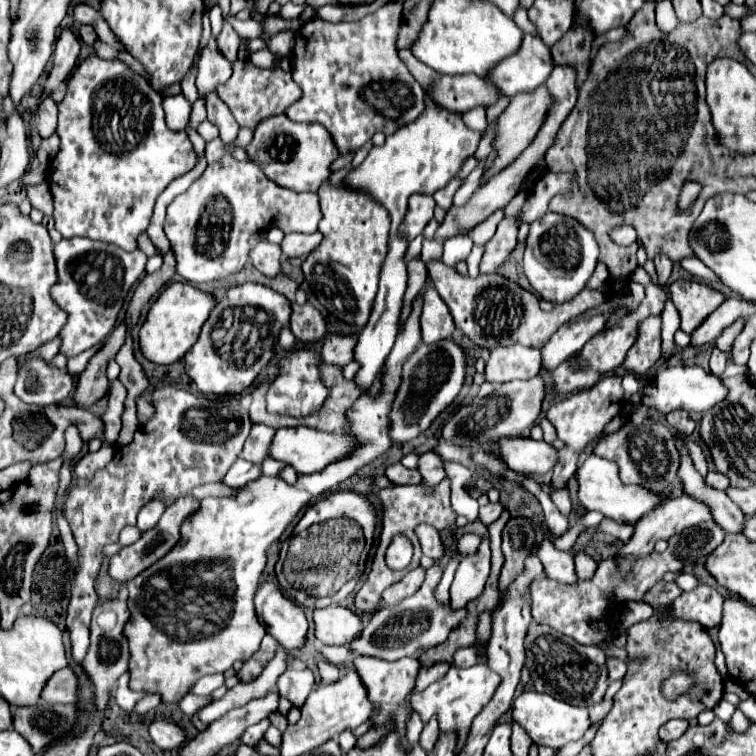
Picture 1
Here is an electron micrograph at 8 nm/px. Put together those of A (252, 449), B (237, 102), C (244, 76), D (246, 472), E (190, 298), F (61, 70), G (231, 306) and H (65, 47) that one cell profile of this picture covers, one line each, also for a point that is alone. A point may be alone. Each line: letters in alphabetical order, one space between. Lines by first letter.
A
B C
D
E
F H
G

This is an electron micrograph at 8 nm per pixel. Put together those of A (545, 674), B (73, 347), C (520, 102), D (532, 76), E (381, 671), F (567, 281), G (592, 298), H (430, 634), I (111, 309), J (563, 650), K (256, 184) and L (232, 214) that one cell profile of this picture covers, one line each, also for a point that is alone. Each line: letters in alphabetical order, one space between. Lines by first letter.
A J
B I
C
D
E
F
G
H
K L

